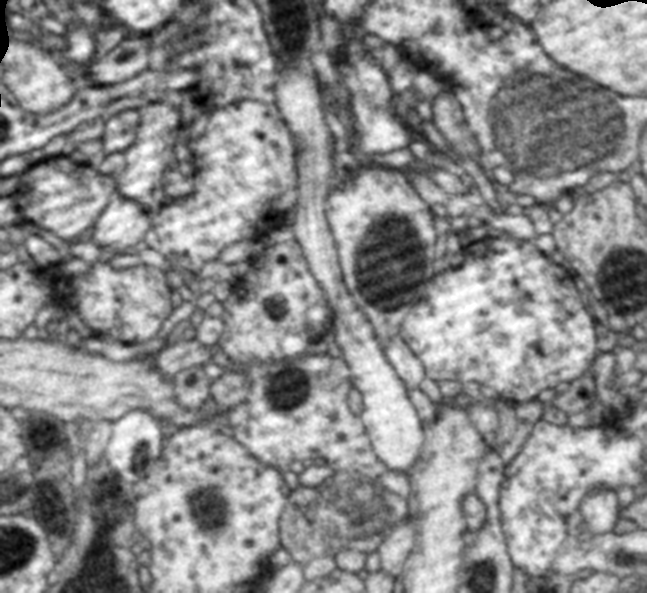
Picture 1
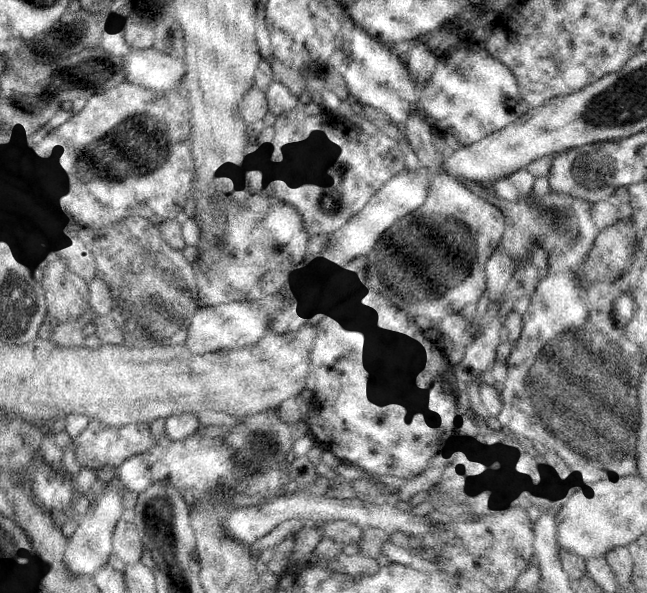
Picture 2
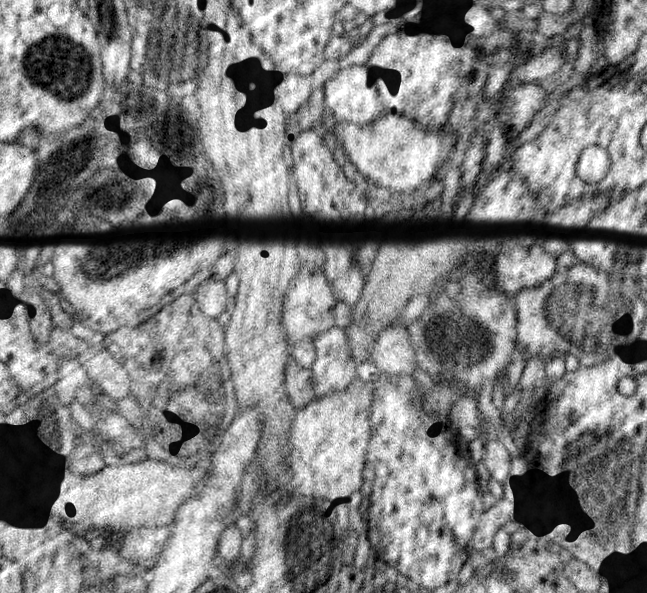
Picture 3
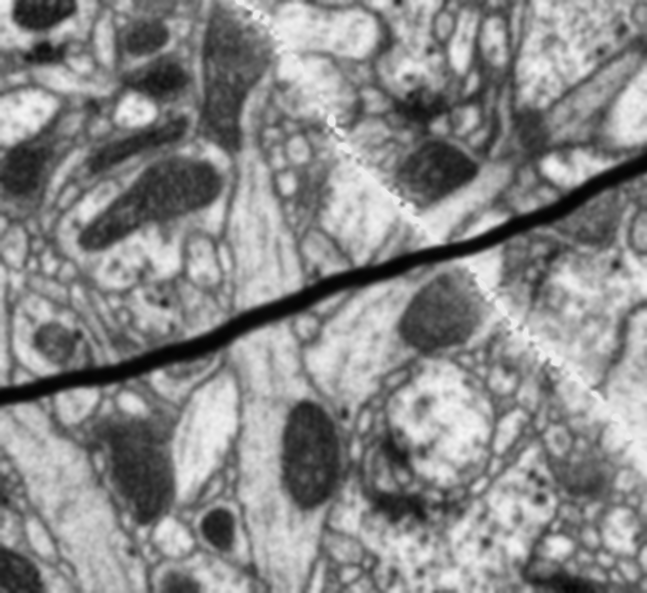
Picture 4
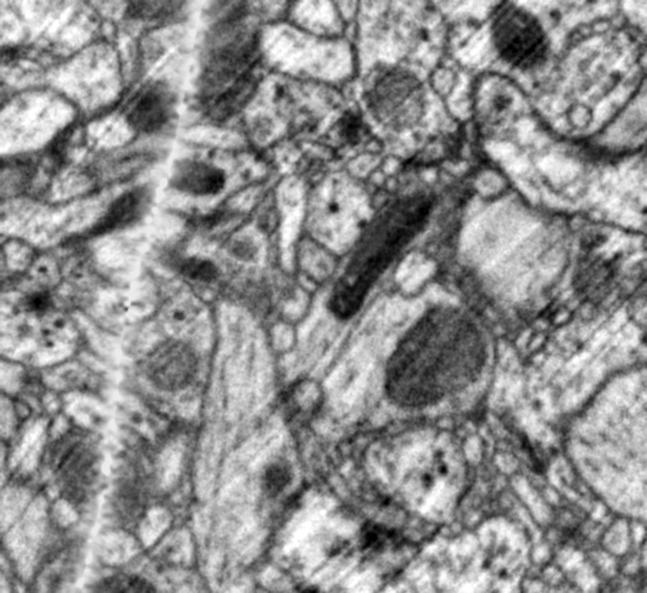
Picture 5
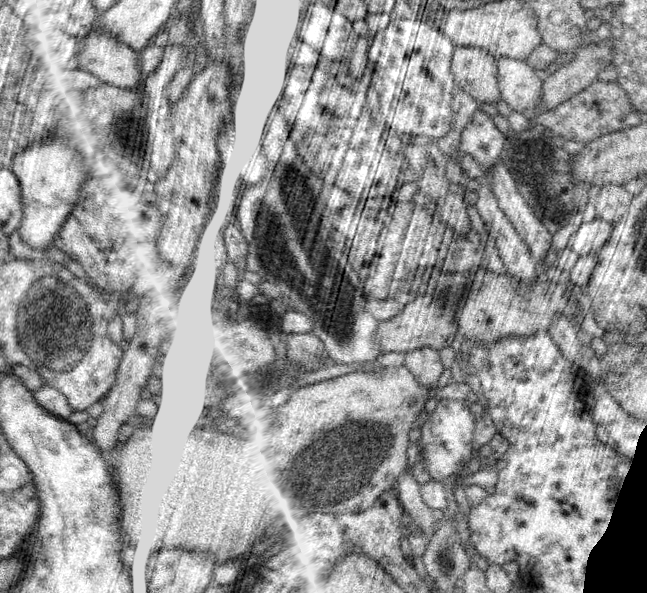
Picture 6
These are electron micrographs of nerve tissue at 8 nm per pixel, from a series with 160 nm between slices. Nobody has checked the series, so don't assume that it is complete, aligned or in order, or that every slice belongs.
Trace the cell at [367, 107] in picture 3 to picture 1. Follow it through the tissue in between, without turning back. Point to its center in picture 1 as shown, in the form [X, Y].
[123, 224]

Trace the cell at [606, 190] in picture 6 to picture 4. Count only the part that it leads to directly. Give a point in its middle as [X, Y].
[173, 539]

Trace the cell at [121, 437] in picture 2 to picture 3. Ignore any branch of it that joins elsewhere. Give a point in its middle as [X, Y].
[143, 546]

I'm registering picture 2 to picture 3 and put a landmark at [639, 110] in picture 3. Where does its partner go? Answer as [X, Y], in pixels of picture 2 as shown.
[592, 10]

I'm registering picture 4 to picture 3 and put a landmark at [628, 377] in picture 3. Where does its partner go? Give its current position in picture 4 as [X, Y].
[620, 263]

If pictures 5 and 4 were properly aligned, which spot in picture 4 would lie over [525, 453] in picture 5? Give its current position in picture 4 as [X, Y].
[552, 400]

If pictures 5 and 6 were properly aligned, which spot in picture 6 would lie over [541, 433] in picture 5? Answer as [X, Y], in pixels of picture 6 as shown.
[378, 563]

